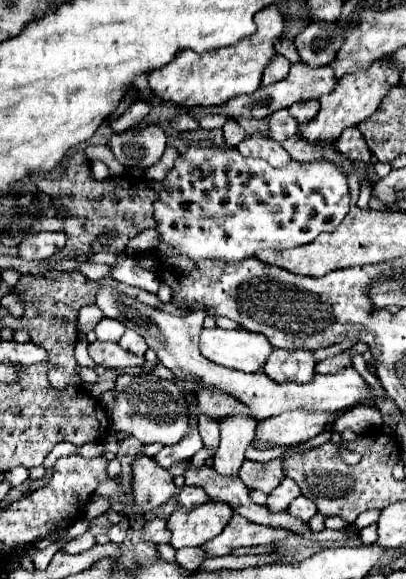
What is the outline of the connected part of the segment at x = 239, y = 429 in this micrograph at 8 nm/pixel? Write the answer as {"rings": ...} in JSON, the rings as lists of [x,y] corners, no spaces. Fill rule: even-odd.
{"rings":[[[228,417],[220,421],[220,447],[212,463],[218,475],[238,475],[246,459],[246,447],[252,443],[252,427],[256,427],[256,421],[250,417]]]}

